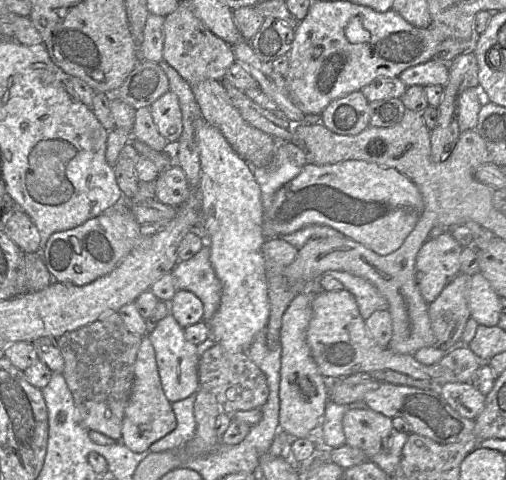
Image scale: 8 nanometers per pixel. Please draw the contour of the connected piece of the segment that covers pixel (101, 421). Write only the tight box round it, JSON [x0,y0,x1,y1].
[57,312,143,440]

